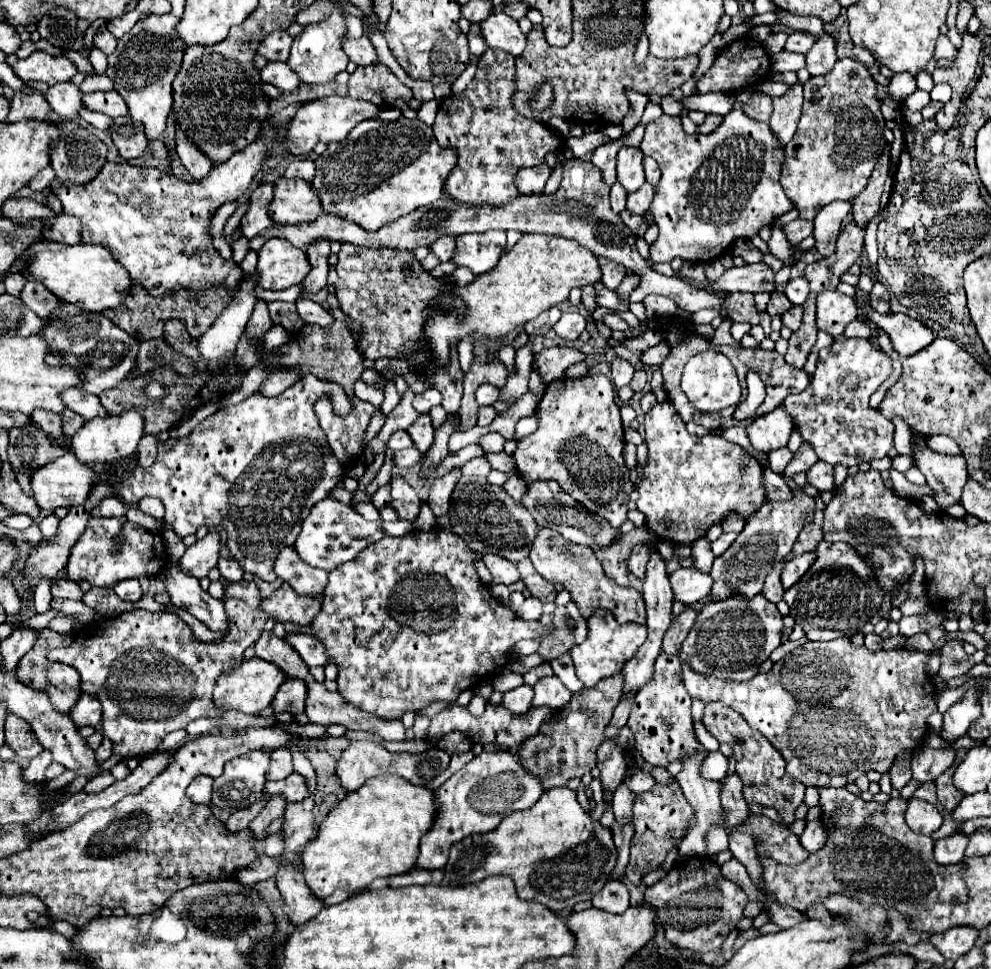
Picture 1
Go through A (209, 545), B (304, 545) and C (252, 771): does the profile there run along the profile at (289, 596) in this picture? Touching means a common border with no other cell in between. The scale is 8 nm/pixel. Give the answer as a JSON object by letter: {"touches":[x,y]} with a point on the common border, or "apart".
{"A":"apart","B":"apart","C":"apart"}

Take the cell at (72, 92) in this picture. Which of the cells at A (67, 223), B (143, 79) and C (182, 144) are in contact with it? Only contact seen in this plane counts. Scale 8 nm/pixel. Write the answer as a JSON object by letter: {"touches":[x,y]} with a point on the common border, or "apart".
{"A":"apart","B":"apart","C":"apart"}

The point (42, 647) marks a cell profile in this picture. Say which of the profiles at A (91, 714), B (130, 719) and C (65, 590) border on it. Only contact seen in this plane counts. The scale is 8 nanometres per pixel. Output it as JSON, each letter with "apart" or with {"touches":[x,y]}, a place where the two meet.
{"A":{"touches":[75,702]},"B":{"touches":[65,664]},"C":"apart"}

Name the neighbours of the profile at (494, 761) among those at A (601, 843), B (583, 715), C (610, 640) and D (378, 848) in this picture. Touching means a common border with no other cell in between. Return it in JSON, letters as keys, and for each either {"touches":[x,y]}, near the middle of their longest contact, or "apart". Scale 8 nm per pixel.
{"A":{"touches":[490,830]},"B":{"touches":[530,770]},"C":"apart","D":{"touches":[429,829]}}

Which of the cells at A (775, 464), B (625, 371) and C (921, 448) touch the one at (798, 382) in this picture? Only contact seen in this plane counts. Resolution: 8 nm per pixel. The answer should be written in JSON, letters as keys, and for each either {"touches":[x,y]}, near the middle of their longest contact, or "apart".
{"A":"apart","B":"apart","C":"apart"}

